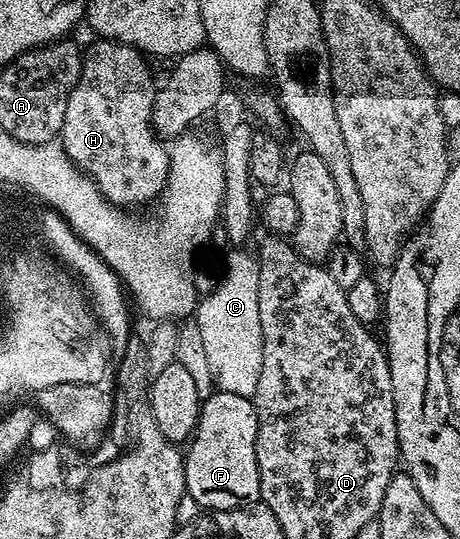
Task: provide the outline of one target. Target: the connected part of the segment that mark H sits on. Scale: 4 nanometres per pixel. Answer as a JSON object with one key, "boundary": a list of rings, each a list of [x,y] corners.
{"boundary":[[[110,38],[96,40],[89,50],[83,51],[83,56],[82,72],[78,76],[78,84],[74,84],[70,92],[70,100],[66,100],[66,120],[60,129],[64,151],[71,162],[96,183],[100,193],[113,206],[129,208],[155,203],[168,179],[169,147],[152,129],[151,114],[158,86],[152,83],[149,59],[136,47],[127,46],[125,42],[113,42]]]}

